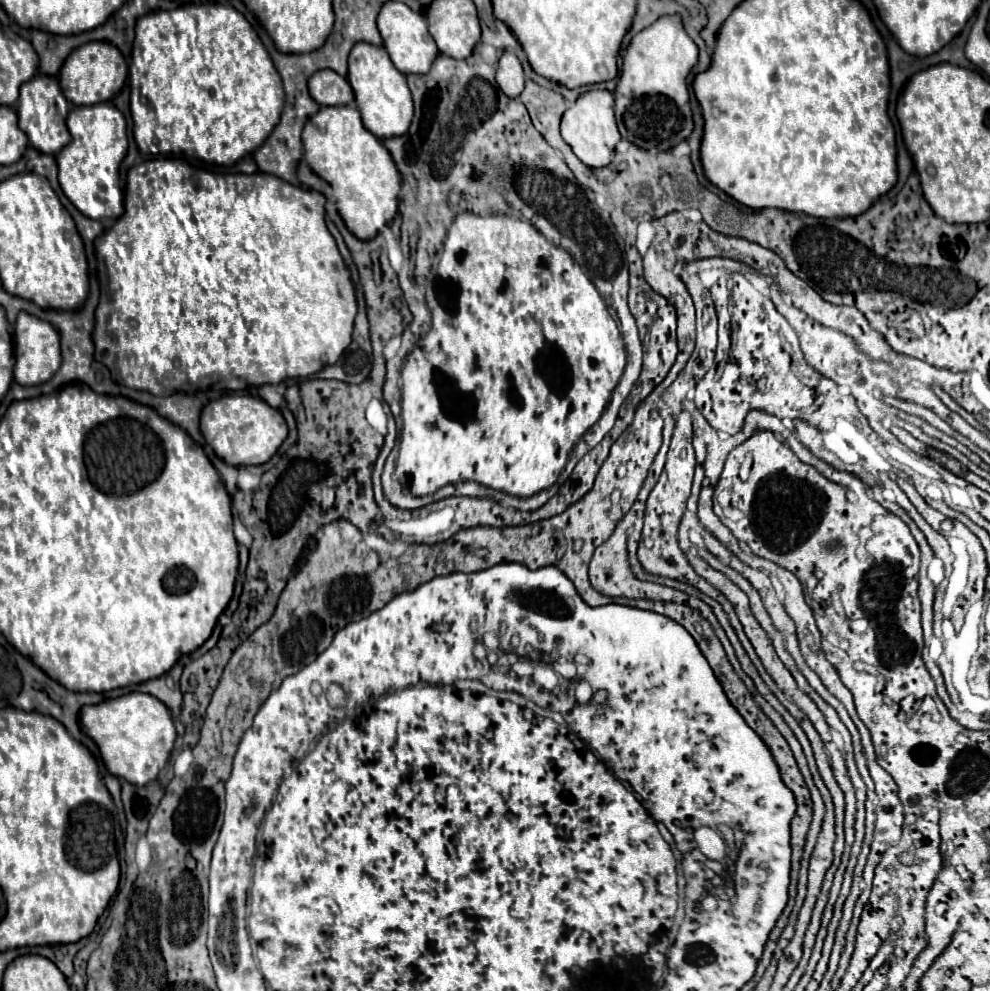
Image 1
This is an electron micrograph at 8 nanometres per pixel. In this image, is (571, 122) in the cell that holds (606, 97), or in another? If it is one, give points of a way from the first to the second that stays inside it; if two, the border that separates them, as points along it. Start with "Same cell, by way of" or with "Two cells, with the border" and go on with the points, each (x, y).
Same cell, by way of (589, 115)

